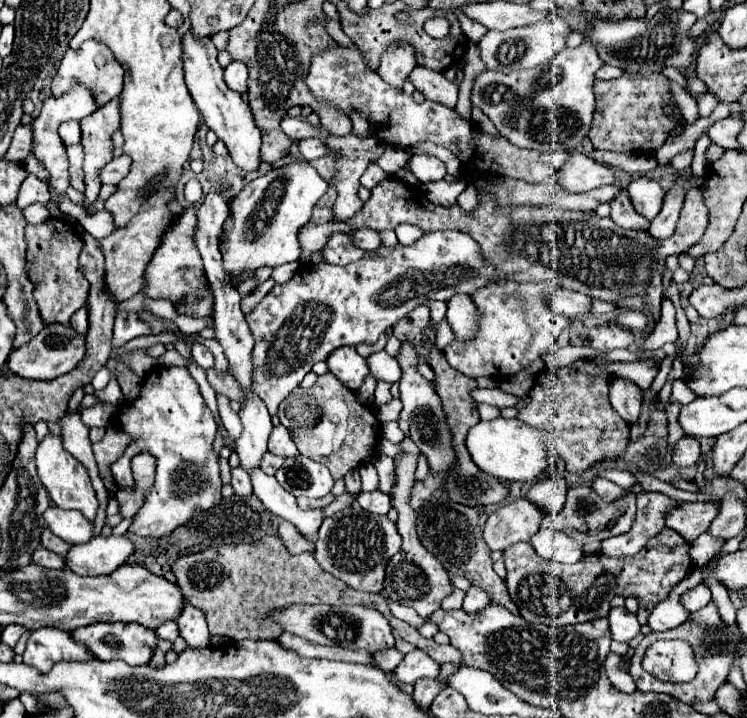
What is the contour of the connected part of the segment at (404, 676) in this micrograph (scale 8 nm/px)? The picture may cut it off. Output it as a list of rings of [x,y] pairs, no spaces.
[[[415,649],[405,655],[405,659],[395,669],[395,673],[405,683],[415,683],[421,677],[435,679],[439,675],[439,663],[435,663],[425,651]]]

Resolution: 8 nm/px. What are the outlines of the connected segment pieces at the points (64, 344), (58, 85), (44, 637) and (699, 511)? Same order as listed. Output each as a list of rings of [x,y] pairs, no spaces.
[[[51,323],[35,339],[31,339],[23,347],[15,349],[9,357],[7,367],[23,379],[51,381],[59,375],[65,375],[65,373],[73,371],[79,365],[79,361],[83,361],[85,351],[87,351],[85,349],[85,335],[75,333],[75,329],[69,323]]]
[[[89,39],[87,43],[83,43],[79,47],[79,51],[73,51],[71,47],[67,47],[61,63],[59,63],[59,69],[53,77],[53,83],[51,83],[51,91],[53,95],[63,95],[69,87],[73,87],[75,83],[79,85],[85,85],[89,87],[93,93],[95,93],[95,101],[97,105],[105,105],[109,103],[113,97],[121,95],[123,91],[123,65],[117,63],[117,59],[111,55],[111,49],[105,45],[105,43],[99,43],[97,39]]]
[[[55,627],[35,629],[27,641],[23,663],[47,673],[59,661],[91,661],[91,653],[73,641],[67,631]]]
[[[713,501],[707,503],[683,503],[667,513],[667,527],[675,529],[687,543],[693,543],[703,531],[709,529],[711,521],[717,517],[719,505]]]

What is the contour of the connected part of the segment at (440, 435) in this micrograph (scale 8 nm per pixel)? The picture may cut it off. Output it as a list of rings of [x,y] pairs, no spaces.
[[[403,343],[401,355],[399,355],[399,363],[403,367],[403,377],[399,381],[399,397],[403,401],[403,411],[401,411],[401,417],[399,419],[403,419],[403,421],[409,423],[411,439],[419,447],[419,451],[427,457],[431,471],[441,473],[441,475],[447,475],[447,471],[455,463],[455,451],[453,451],[453,445],[451,445],[451,431],[449,431],[449,427],[445,423],[445,417],[443,417],[441,399],[435,393],[433,383],[427,381],[425,377],[421,377],[415,371],[417,355],[415,355],[415,351],[413,351],[413,347],[409,343]]]

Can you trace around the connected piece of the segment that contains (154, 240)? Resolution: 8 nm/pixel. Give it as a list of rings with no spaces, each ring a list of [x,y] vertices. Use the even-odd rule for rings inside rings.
[[[159,189],[143,203],[143,207],[135,215],[135,219],[131,219],[131,223],[127,223],[125,227],[119,227],[115,233],[101,239],[101,249],[105,253],[105,267],[107,267],[105,281],[117,301],[125,301],[127,297],[133,297],[143,289],[143,271],[145,271],[147,263],[151,261],[155,249],[159,247],[163,231],[177,217],[177,213],[173,213],[169,207],[171,201],[173,201],[173,191]]]

